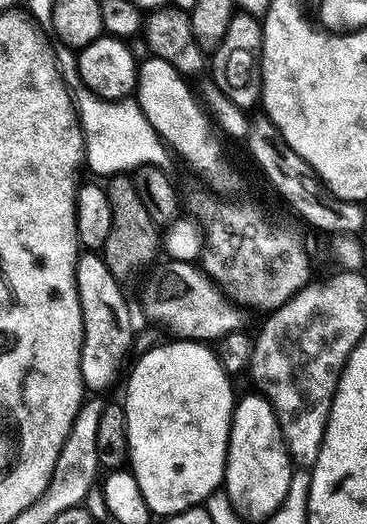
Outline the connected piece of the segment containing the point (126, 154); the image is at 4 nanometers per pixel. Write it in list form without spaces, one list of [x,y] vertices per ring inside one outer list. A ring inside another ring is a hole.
[[[58,52],[57,63],[61,66],[61,78],[73,95],[81,131],[85,134],[84,164],[87,169],[98,173],[102,179],[108,179],[114,175],[128,174],[140,165],[166,164],[165,160],[171,157],[170,150],[153,130],[151,123],[147,123],[136,100],[104,101],[94,95],[83,83],[77,70],[76,56],[72,52]]]

